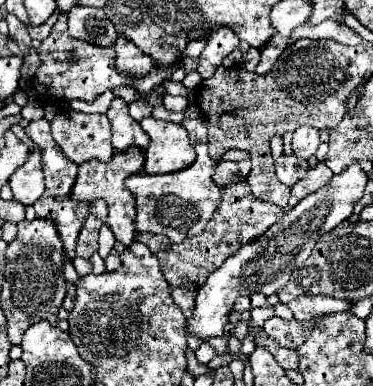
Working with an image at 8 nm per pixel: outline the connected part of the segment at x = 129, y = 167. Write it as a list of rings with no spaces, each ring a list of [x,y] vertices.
[[[130,147],[124,153],[116,153],[112,157],[112,161],[102,163],[102,161],[86,161],[84,165],[78,167],[78,179],[72,187],[72,199],[74,201],[96,201],[96,199],[104,199],[108,203],[108,219],[106,225],[114,231],[116,239],[122,241],[126,247],[132,245],[134,237],[136,237],[136,227],[134,227],[134,219],[136,219],[136,197],[134,193],[130,193],[124,187],[124,179],[136,173],[144,171],[144,151],[138,151],[136,147]]]

